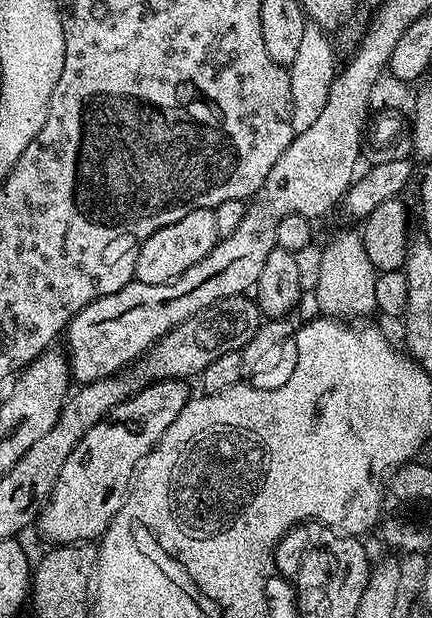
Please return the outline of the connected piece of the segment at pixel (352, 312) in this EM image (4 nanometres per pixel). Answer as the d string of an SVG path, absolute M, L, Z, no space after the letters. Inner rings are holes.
M362 232L339 233L323 249L319 257L319 274L315 277L315 301L319 304L318 312L332 319L367 319L370 313L376 312L377 294L374 291L377 270L369 263L369 255L365 251Z

